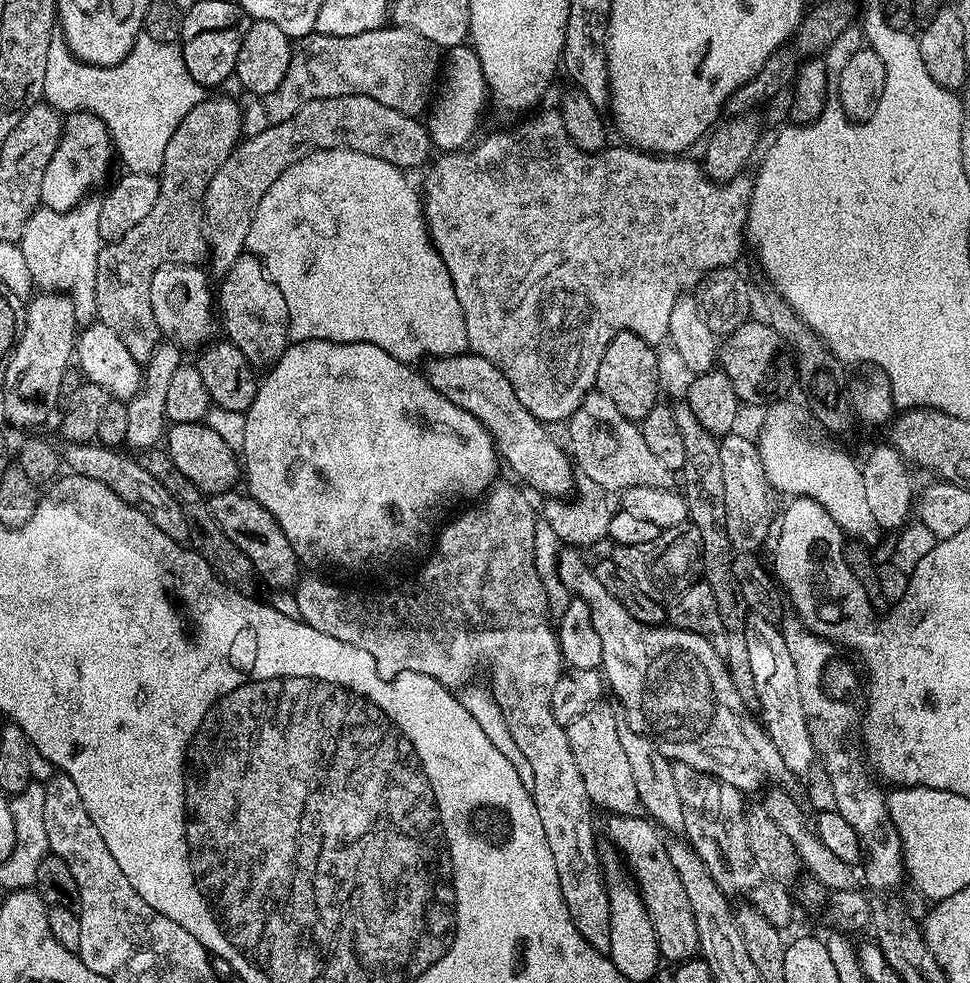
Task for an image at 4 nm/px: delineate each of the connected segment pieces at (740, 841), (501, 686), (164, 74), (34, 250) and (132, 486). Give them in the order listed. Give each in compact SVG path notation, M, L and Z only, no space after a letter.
M675 762L672 769L678 799L682 802L683 835L698 858L702 858L706 870L710 870L710 878L714 878L714 882L725 894L748 892L752 888L751 907L756 908L758 914L762 914L775 928L783 929L784 924L792 920L794 900L783 884L760 884L762 876L754 867L752 847L746 838L746 803L744 804L743 791L714 776L694 770L694 766L686 766L686 762Z
M493 484L479 502L468 506L473 508L454 517L444 529L441 527L431 549L432 557L409 584L388 588L385 592L359 592L356 588L339 588L328 580L305 575L295 585L294 595L304 623L314 626L314 630L322 630L322 634L330 634L330 638L338 638L338 642L366 650L385 678L397 676L399 672L426 674L448 688L460 690L475 677L472 675L476 671L483 673L506 720L506 730L521 748L527 771L532 771L530 791L538 806L538 818L542 818L542 830L546 830L550 854L554 854L554 870L558 870L558 886L562 890L562 902L566 902L566 910L570 910L570 922L574 922L578 934L582 934L594 950L607 954L610 902L600 852L596 848L596 832L592 829L594 805L586 794L582 774L578 774L578 762L574 762L565 725L560 724L558 718L554 718L554 710L550 710L550 694L562 671L562 657L557 629L553 621L552 624L548 621L548 592L536 568L538 512L515 488L517 485L512 484Z
M141 34L137 36L130 54L126 54L123 62L103 68L76 59L64 43L63 35L53 35L50 50L46 50L46 86L42 97L43 103L49 104L61 114L72 114L75 113L72 112L75 108L83 106L84 96L92 96L87 111L99 116L107 125L108 131L112 133L118 160L125 164L125 169L138 174L156 174L162 166L162 158L166 154L166 142L170 142L170 134L174 134L178 122L182 122L182 118L190 114L194 106L198 106L206 99L206 89L204 85L194 82L194 78L190 78L186 70L186 62L176 44L158 42Z
M85 198L69 212L59 212L53 208L39 207L26 222L26 230L22 230L18 241L22 255L26 258L26 266L30 269L32 283L37 289L46 292L70 294L72 305L76 308L76 319L87 326L97 319L96 314L96 263L102 247L98 234L98 210L100 200Z
M99 442L68 444L65 449L62 452L62 460L69 473L102 482L106 490L114 490L118 498L146 514L146 518L150 518L150 522L154 522L154 526L158 526L162 534L177 542L187 541L188 523L186 514L182 514L182 506L176 501L174 494L170 494L170 490L166 490L166 486L162 486L162 482L158 482L154 474L150 474L150 470L142 470L139 459L132 457L131 460L130 457L123 456L123 451L105 448Z

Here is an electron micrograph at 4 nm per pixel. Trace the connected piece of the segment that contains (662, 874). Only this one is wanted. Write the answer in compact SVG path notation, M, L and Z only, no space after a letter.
M612 814L609 815L607 819L608 836L613 840L609 841L611 841L617 853L622 857L627 871L631 873L631 875L632 872L636 875L636 877L634 877L636 890L640 893L642 902L650 914L650 922L654 922L654 934L658 938L658 950L660 951L661 957L663 957L665 961L672 960L671 962L683 962L693 959L700 951L698 926L694 926L694 910L690 910L690 898L686 898L686 889L682 886L682 878L678 878L678 874L670 862L668 844L666 840L660 837L660 835L662 835L661 829L657 827L651 819L645 818L640 814L630 816L617 816Z

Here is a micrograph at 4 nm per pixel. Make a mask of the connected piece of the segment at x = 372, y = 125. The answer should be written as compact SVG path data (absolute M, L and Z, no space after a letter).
M339 96L306 102L306 106L302 106L298 114L286 118L286 122L278 122L278 126L270 126L270 130L262 130L262 134L241 139L230 158L218 166L218 174L210 178L202 207L207 247L212 268L217 274L228 272L245 251L252 213L258 202L262 202L262 194L266 194L278 179L278 174L312 152L335 148L358 150L362 154L382 158L382 162L390 162L401 170L427 165L434 152L427 127L417 117L382 106L382 102L374 98Z

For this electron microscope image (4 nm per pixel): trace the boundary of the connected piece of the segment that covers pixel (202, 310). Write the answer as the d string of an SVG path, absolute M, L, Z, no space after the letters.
M168 264L155 271L154 278L151 279L150 304L154 311L154 320L158 323L161 335L172 339L177 345L186 346L205 345L212 337L212 320L214 324L214 314L210 312L210 306L214 304L214 294L210 292L208 280L201 271L202 268L193 265Z

